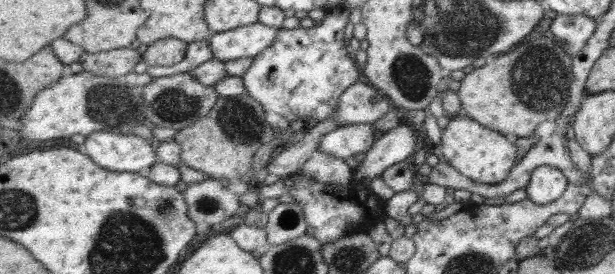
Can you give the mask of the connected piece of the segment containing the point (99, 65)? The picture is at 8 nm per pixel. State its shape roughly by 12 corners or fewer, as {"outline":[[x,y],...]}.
{"outline":[[132,47],[85,52],[85,71],[125,79],[144,54]]}

